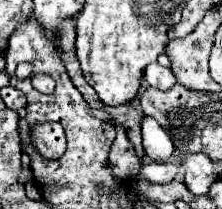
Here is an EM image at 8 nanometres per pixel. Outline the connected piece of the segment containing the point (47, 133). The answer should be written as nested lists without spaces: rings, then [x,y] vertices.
[[[59,123],[29,125],[31,143],[43,159],[59,159],[65,151],[65,133]]]

